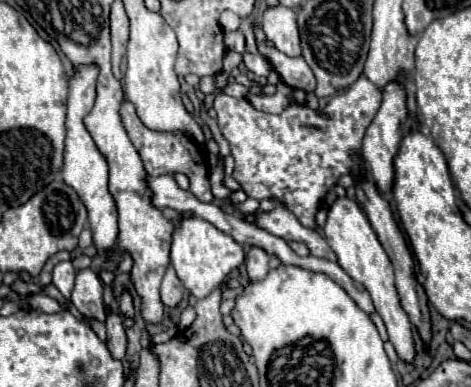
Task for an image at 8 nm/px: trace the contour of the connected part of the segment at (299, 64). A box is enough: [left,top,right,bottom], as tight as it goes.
[259,42,315,90]

